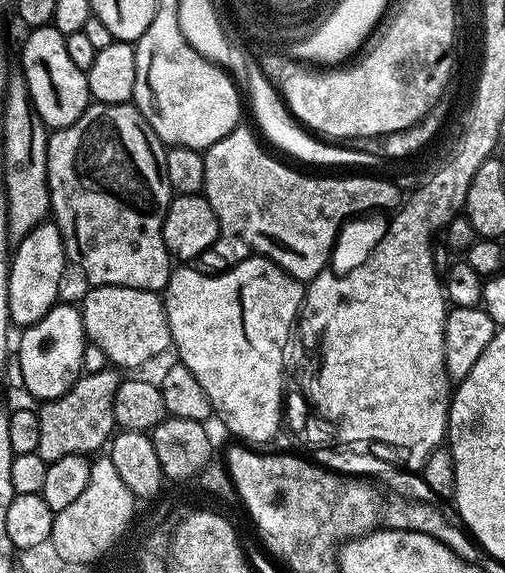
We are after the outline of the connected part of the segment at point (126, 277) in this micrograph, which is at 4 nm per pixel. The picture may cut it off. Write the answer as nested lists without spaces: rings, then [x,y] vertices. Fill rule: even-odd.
[[[92,103],[86,108],[84,115],[80,115],[80,119],[76,119],[76,123],[63,129],[53,130],[49,134],[46,143],[46,178],[50,188],[50,213],[54,224],[60,231],[62,241],[66,244],[67,254],[72,258],[73,264],[75,261],[82,268],[82,273],[90,280],[91,286],[119,285],[120,287],[147,289],[153,293],[165,290],[172,272],[172,258],[170,252],[166,250],[164,235],[162,234],[166,212],[172,200],[172,190],[166,178],[166,151],[167,146],[158,138],[156,131],[152,131],[148,119],[144,119],[142,112],[132,103],[124,105]]]

